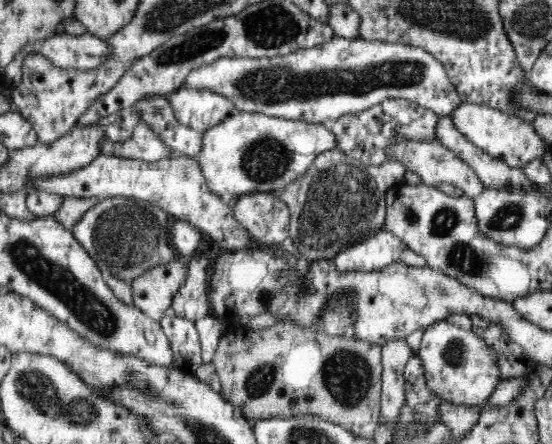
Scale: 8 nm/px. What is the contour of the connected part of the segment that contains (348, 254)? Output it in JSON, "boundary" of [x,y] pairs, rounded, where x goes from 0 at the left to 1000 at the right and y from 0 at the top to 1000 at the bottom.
{"boundary":[[[683,520],[674,536],[649,554],[618,563],[601,581],[611,608],[623,613],[679,613],[699,606],[710,590],[732,592],[748,601],[772,599],[770,581],[754,572],[721,532]]]}

